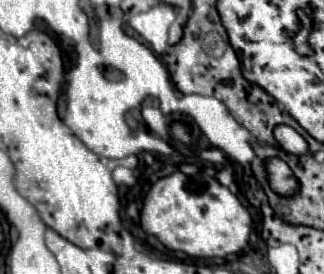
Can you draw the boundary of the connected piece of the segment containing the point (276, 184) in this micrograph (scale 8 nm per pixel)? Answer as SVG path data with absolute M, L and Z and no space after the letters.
M269 159L267 161L267 175L271 187L281 195L291 195L297 191L297 179L293 177L291 169L281 159Z

